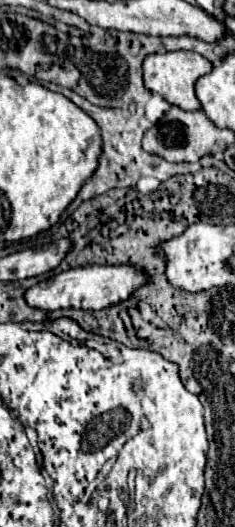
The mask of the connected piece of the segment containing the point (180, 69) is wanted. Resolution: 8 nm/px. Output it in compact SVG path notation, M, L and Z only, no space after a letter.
M178 50L178 52L162 52L162 54L150 54L144 60L144 86L154 92L160 94L166 102L182 108L182 110L198 110L200 102L194 94L194 82L208 74L212 70L212 64L190 50Z

